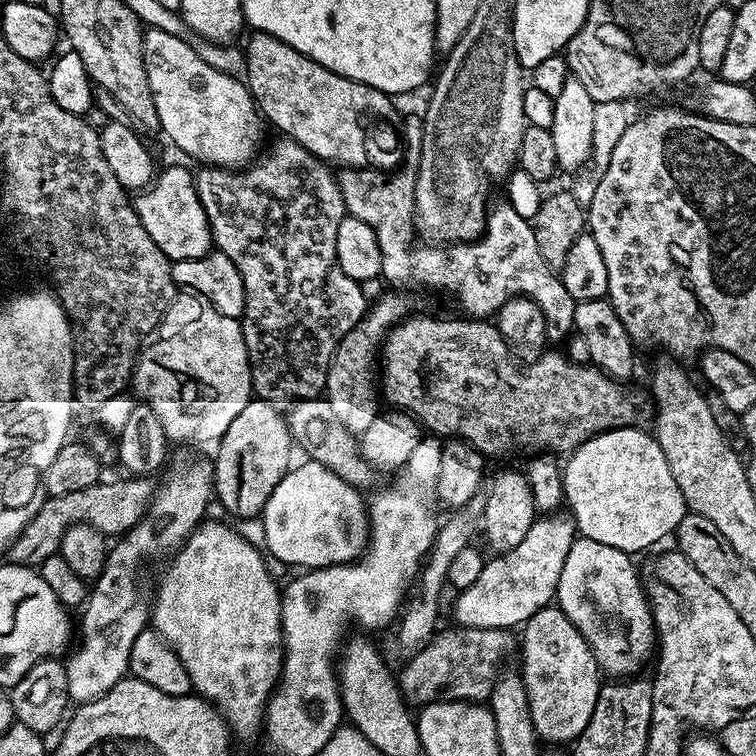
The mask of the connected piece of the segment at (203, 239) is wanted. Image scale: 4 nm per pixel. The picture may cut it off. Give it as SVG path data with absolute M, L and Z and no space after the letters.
M168 168L157 175L147 188L135 197L134 207L146 234L154 238L154 246L162 250L169 261L198 259L213 251L212 226L198 198L193 173L184 168Z

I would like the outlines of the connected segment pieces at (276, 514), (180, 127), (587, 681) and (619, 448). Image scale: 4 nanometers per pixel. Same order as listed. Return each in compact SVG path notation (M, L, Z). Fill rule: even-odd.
M305 459L303 463L289 467L282 482L274 486L274 494L270 494L270 502L266 502L264 507L262 517L266 526L267 555L273 561L280 561L287 566L297 564L300 570L329 568L335 564L350 564L353 560L359 560L368 547L370 535L365 497L360 497L363 495L358 489L348 485L326 466L310 459Z
M148 28L144 33L143 62L151 93L154 94L161 133L166 134L180 151L200 161L200 164L233 170L245 167L257 157L264 120L247 85L239 77L207 65L188 40L157 28Z
M558 606L538 610L538 614L523 624L523 632L522 675L534 730L541 741L571 745L580 739L582 730L586 730L586 722L590 722L590 714L594 714L594 702L598 702L600 693L602 673L592 648Z
M640 427L612 428L591 436L569 453L567 464L563 465L564 502L575 521L577 531L594 542L614 546L628 555L648 549L656 542L668 537L679 524L679 517L686 510L682 492L670 472L666 456L653 433L640 430Z

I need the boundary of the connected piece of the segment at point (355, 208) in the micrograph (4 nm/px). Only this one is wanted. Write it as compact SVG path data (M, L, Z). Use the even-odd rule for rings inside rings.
M419 113L410 115L402 127L405 163L396 172L379 172L373 166L340 168L338 172L345 213L358 218L358 222L366 222L378 238L383 279L391 287L393 284L396 288L429 288L432 292L456 296L457 306L468 318L495 317L508 301L520 295L529 296L537 304L532 303L547 325L549 341L560 340L567 332L571 333L578 302L566 294L566 286L559 275L546 266L532 224L507 202L500 202L497 208L495 205L489 211L484 232L476 240L452 242L447 247L416 248L416 186L423 133L423 117Z

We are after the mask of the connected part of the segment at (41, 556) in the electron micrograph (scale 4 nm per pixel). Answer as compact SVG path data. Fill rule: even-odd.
M148 478L124 479L128 480L112 480L109 484L101 482L86 486L86 490L78 490L74 494L48 496L34 514L34 518L20 531L20 537L8 547L7 559L14 564L39 566L46 558L59 553L62 536L75 524L89 524L108 538L119 538L135 528L147 514L157 485L151 484L153 481Z

